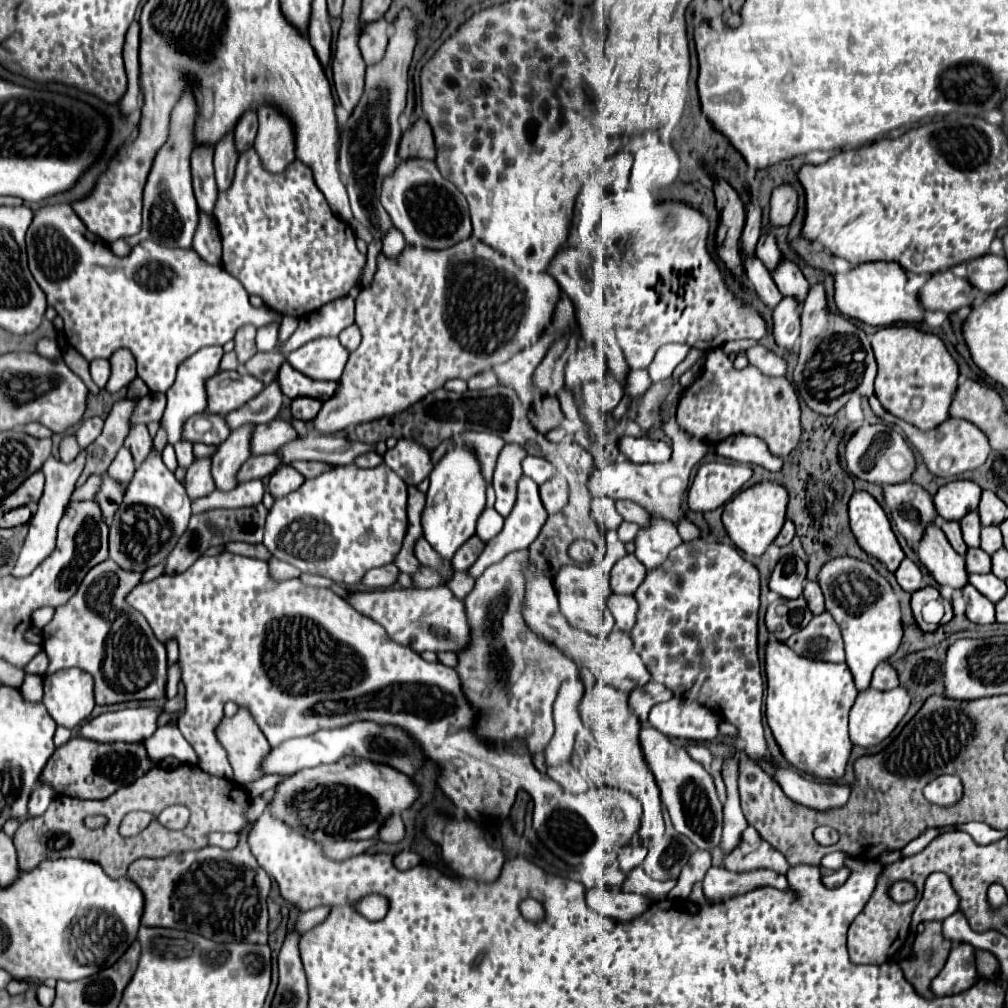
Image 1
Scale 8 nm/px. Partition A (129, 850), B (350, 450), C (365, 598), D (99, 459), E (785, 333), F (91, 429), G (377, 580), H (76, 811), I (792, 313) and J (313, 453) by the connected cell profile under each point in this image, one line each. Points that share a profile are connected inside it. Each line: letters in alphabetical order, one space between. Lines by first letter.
A H
B J
C
D
E I
F
G

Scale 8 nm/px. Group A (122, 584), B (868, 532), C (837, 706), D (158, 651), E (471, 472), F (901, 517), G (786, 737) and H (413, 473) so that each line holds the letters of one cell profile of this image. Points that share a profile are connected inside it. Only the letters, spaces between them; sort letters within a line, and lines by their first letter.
A D
B
C G
E
F
H

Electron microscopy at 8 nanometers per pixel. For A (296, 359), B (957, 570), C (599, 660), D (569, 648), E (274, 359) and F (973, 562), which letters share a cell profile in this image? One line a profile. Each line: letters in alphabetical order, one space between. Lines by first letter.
A
B
C D
E
F

